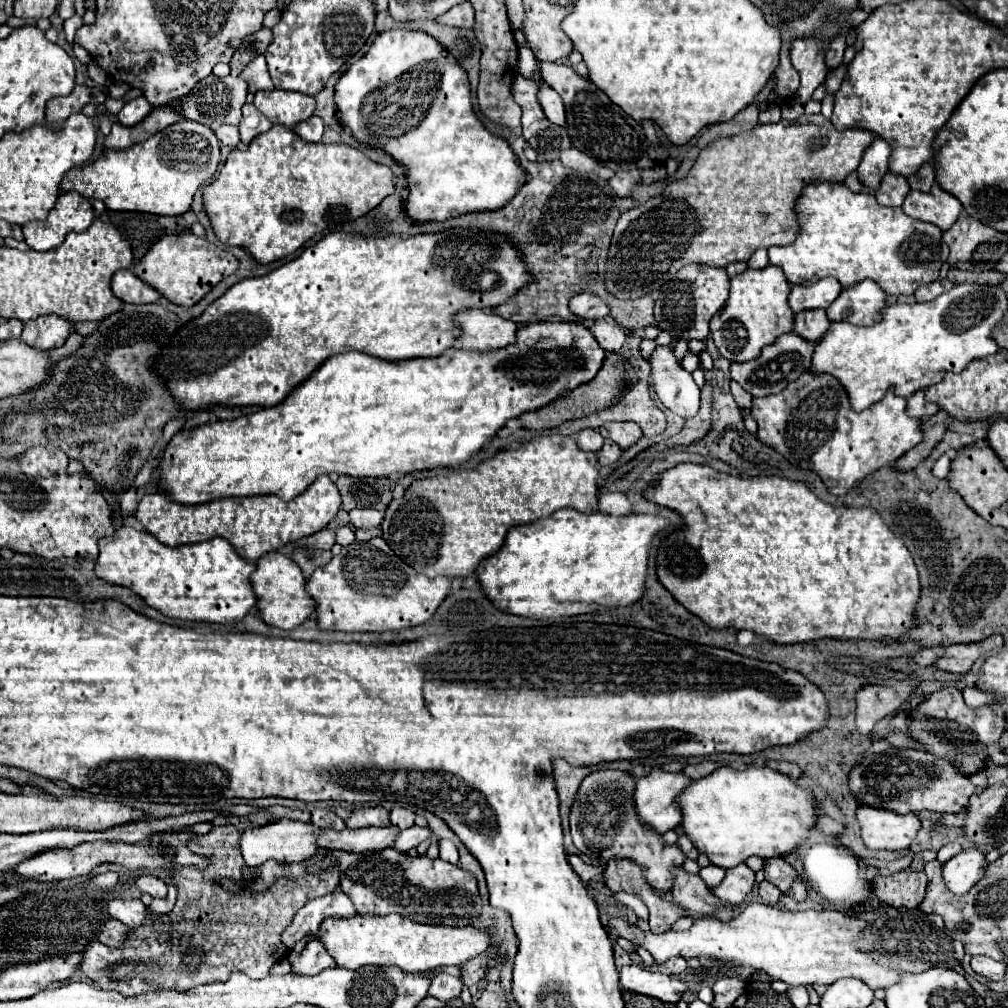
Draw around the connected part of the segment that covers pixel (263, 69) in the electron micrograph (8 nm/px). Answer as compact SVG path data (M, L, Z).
M259 55L255 57L243 71L241 71L241 79L245 79L249 83L249 93L257 93L259 89L273 89L273 81L269 77L267 71L267 63L265 57Z

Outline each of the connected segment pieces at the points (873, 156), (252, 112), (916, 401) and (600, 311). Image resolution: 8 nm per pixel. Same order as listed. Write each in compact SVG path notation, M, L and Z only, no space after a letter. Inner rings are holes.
M875 137L875 141L865 149L861 163L857 167L857 177L865 187L869 187L869 189L879 187L879 181L887 173L889 155L891 155L889 143L883 141L881 137Z
M253 103L243 105L243 117L241 117L241 123L239 123L239 133L241 133L241 141L245 145L249 145L253 137L269 131L271 125L273 123L261 111L257 111L257 107Z
M917 391L907 399L907 415L913 419L927 419L927 417L935 415L937 411L939 411L939 407L935 403L925 401L923 391Z
M579 293L569 301L569 311L581 319L603 319L609 307L593 293Z

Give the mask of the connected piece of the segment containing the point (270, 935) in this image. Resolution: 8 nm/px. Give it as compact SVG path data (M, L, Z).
M223 825L213 827L207 835L199 835L195 843L191 843L191 849L199 855L205 855L211 859L209 869L201 871L195 867L177 867L173 885L177 887L177 903L169 915L151 915L147 913L147 919L141 927L131 929L127 941L123 947L107 947L99 941L91 941L91 945L85 951L85 959L81 963L81 971L85 977L89 977L93 983L97 983L105 991L117 991L123 997L133 997L139 993L151 993L159 989L177 989L177 991L189 991L197 985L217 983L225 981L233 971L241 971L251 979L263 979L269 975L269 969L277 959L287 957L287 949L283 949L281 933L291 923L293 915L311 899L311 895L327 895L337 889L339 885L339 871L337 865L333 869L323 871L321 875L307 875L307 865L313 861L319 861L325 857L327 849L321 849L315 857L301 861L301 863L279 863L279 861L267 861L261 865L259 879L253 883L253 887L269 887L267 891L255 891L251 895L231 895L227 893L219 883L213 881L217 875L229 875L229 877L241 877L241 869L245 867L245 861L239 846L240 830L235 825Z

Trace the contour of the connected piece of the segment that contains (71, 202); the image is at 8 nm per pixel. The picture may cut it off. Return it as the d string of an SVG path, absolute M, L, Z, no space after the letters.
M61 193L47 221L31 221L23 227L25 243L35 251L49 251L61 245L67 233L85 231L93 223L93 205L79 193Z

